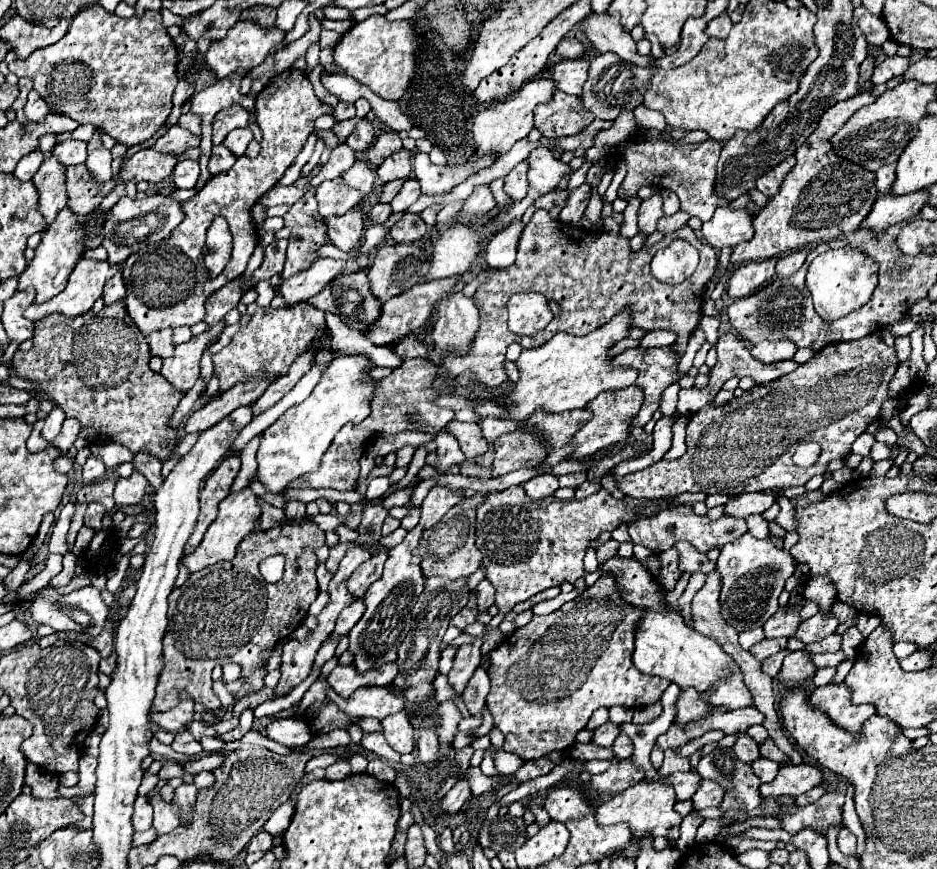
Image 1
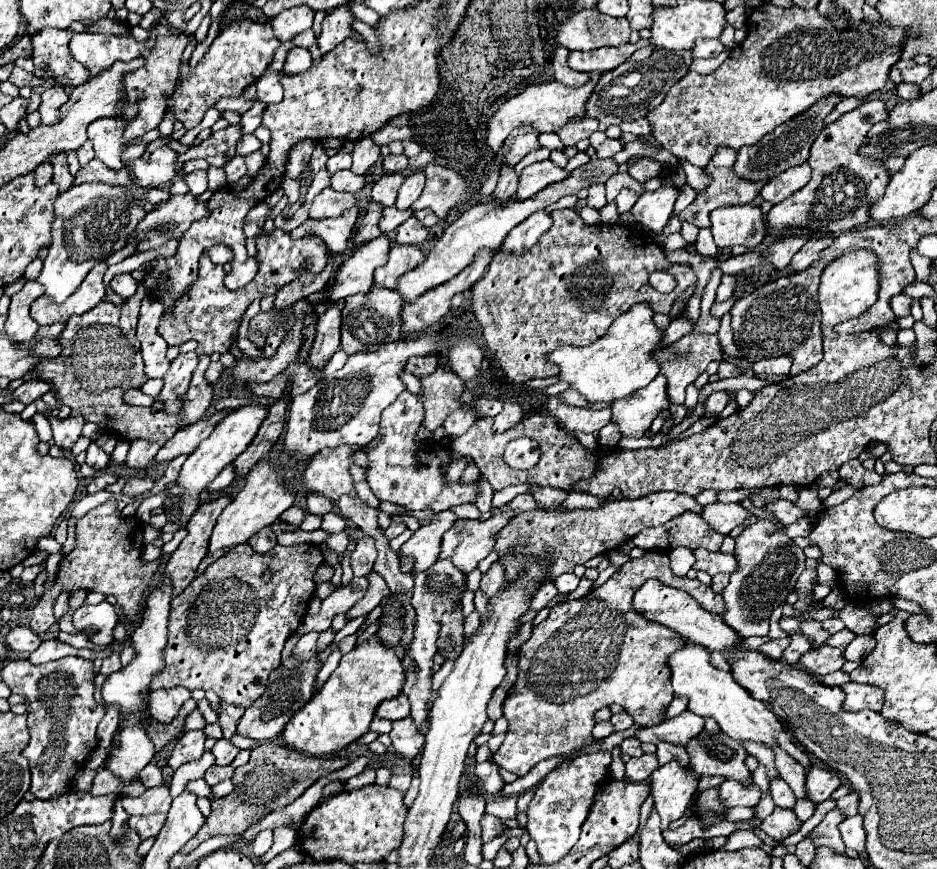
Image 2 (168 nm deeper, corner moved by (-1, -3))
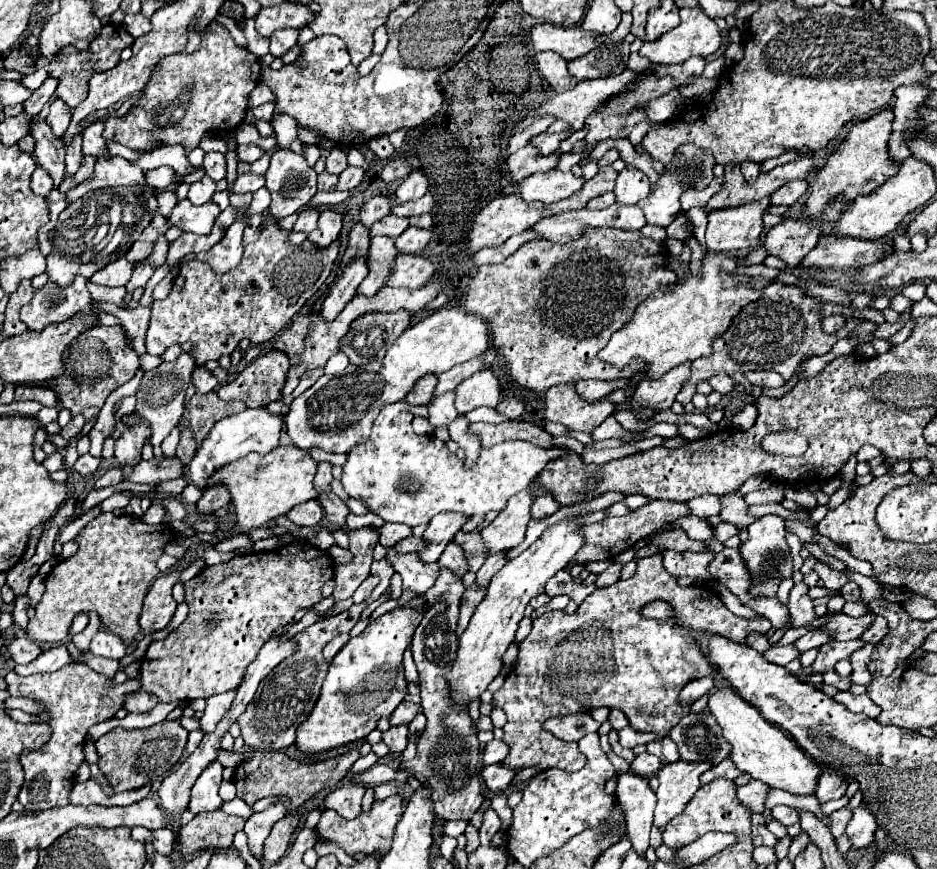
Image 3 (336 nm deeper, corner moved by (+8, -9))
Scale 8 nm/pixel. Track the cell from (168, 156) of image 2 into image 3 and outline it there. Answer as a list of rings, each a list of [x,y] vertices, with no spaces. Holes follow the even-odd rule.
[[[97,157],[93,175],[89,179],[85,179],[83,183],[79,183],[77,187],[69,189],[65,193],[65,199],[67,199],[67,203],[73,203],[75,199],[83,197],[85,193],[89,193],[93,189],[123,187],[123,185],[131,185],[131,183],[145,185],[143,175],[145,173],[137,165],[125,161],[123,157]]]

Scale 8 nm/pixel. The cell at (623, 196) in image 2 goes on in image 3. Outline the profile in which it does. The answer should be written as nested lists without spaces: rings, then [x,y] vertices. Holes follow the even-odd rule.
[[[623,169],[617,177],[615,195],[621,205],[637,205],[649,195],[649,179],[639,169]]]

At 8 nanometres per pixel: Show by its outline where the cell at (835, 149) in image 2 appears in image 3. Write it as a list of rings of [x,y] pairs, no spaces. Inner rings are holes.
[[[885,109],[871,119],[859,121],[851,127],[847,139],[837,147],[835,155],[829,157],[827,165],[817,173],[815,181],[809,187],[805,211],[811,219],[819,219],[819,223],[837,219],[839,211],[843,211],[843,207],[849,207],[857,195],[873,193],[899,171],[899,163],[891,161],[887,149],[891,137],[891,123],[893,111]]]

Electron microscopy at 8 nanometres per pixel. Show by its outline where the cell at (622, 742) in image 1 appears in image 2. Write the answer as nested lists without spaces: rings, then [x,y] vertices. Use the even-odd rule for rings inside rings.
[[[630,737],[630,739],[624,739],[622,745],[620,745],[622,753],[630,755],[630,757],[640,757],[642,755],[642,749],[640,749],[640,741],[636,737]]]

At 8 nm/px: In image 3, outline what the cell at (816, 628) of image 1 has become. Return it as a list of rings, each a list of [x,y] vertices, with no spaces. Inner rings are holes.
[[[835,613],[831,615],[829,623],[823,625],[821,629],[835,631],[835,639],[857,639],[867,631],[867,627],[871,627],[871,623],[873,623],[873,615],[853,619],[853,617],[847,617],[845,613]]]

